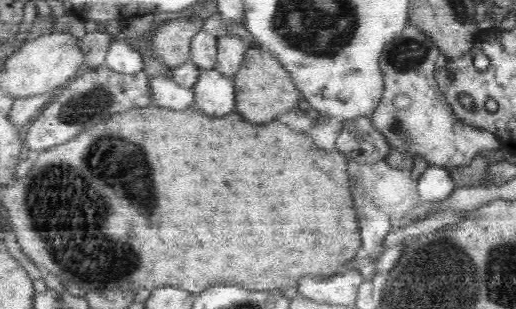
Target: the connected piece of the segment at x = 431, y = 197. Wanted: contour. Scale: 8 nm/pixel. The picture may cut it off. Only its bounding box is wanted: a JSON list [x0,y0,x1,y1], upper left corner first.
[418,166,455,202]

